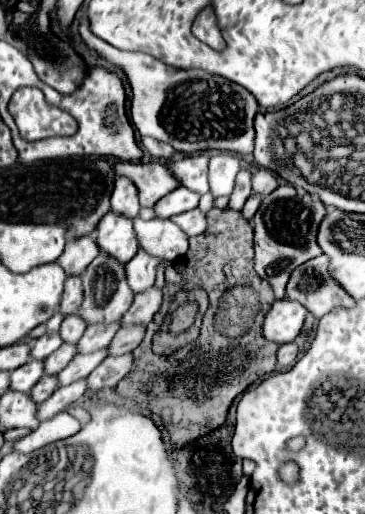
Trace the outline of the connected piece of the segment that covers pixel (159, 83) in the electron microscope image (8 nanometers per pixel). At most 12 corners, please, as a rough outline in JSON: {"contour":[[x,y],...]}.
{"contour":[[78,34],[124,70],[140,136],[254,150],[256,98],[204,70]]}

